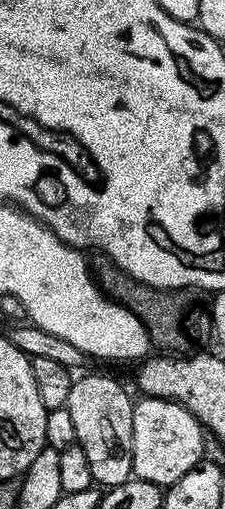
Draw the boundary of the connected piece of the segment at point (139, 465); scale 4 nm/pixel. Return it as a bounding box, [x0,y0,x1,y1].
[133,396,206,488]

